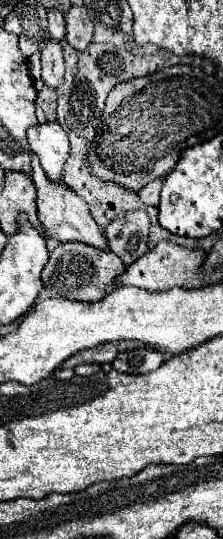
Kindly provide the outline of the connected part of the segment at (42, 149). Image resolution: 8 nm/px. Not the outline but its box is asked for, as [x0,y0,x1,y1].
[27,121,69,181]

